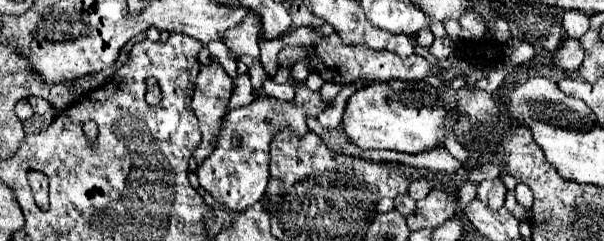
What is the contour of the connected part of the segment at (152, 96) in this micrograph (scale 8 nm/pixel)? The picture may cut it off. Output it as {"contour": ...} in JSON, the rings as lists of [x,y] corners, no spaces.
{"contour":[[[148,78],[146,80],[146,86],[148,86],[148,92],[146,92],[146,102],[156,106],[160,102],[160,88],[158,88],[158,82],[154,78]]]}

